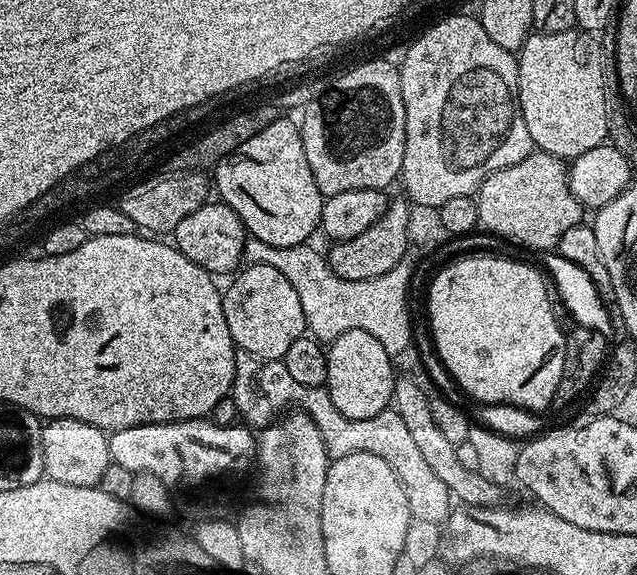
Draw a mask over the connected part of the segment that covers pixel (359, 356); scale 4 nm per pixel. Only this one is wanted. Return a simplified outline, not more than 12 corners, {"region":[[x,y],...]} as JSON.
{"region":[[365,329],[326,348],[325,388],[350,419],[392,406],[393,356]]}

